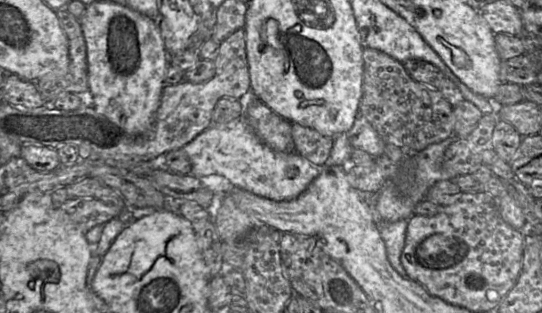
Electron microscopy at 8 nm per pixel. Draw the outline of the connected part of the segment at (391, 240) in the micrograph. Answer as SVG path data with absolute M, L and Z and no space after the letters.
M377 217L377 221L390 264L402 277L407 277L400 257L405 246L408 219L401 219L389 223L383 222Z

